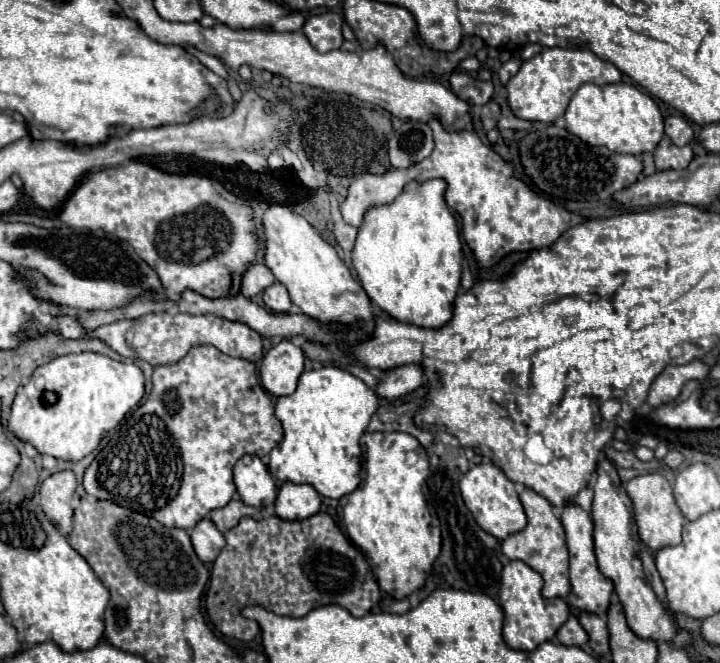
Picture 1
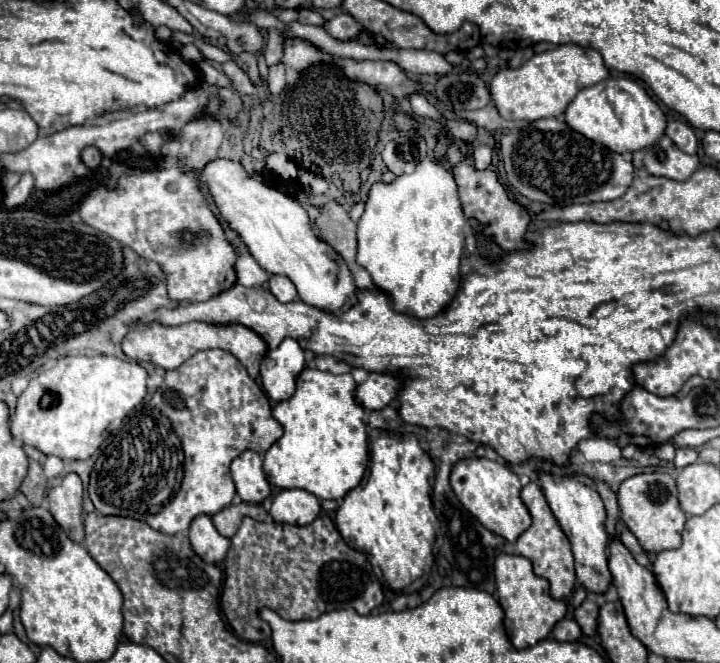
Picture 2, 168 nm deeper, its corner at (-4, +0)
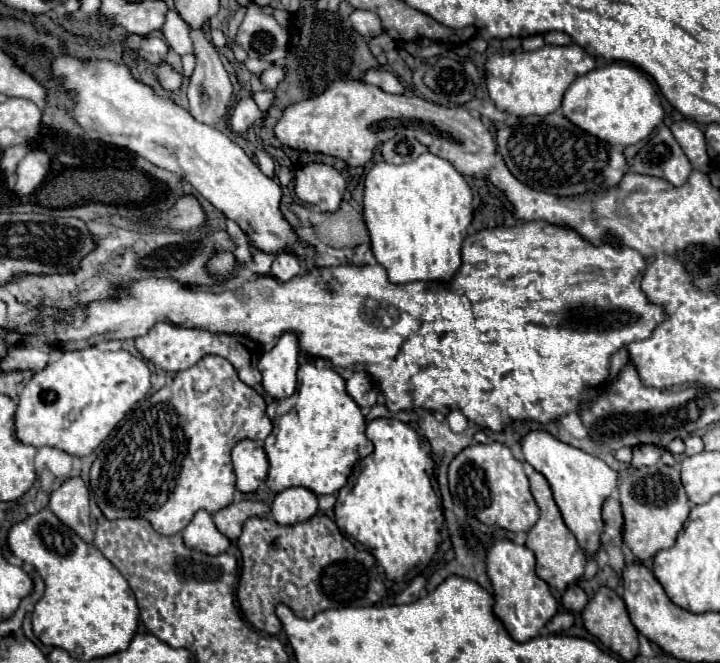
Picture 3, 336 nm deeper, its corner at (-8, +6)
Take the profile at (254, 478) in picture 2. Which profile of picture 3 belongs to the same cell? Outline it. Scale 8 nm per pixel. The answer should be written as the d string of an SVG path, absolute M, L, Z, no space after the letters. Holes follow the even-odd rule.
M240 440L232 450L232 464L236 472L236 488L240 492L256 492L268 476L268 458L262 442Z

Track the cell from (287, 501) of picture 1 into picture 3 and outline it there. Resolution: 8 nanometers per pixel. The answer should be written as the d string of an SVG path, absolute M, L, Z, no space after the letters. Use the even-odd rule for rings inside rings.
M304 486L282 490L276 494L272 502L272 516L278 524L284 526L304 522L312 518L316 512L318 512L318 496Z

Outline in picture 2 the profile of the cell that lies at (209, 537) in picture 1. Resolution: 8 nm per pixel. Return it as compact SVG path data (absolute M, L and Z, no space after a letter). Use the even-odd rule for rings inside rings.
M196 516L196 520L190 524L188 538L192 550L208 564L222 562L230 548L230 540L214 528L210 516Z

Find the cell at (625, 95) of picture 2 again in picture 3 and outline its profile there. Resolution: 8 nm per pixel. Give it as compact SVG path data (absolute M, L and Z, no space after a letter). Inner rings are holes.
M618 62L600 66L586 76L576 78L564 94L562 112L572 124L580 126L588 134L620 146L632 146L644 140L658 124L664 122L664 108L650 80L640 70Z

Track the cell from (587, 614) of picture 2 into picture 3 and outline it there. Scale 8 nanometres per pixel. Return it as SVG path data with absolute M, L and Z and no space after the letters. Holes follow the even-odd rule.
M576 584L568 586L566 592L564 592L564 596L562 596L562 604L564 604L564 608L568 612L582 612L586 608L588 600L590 600L588 594L580 586L576 586Z

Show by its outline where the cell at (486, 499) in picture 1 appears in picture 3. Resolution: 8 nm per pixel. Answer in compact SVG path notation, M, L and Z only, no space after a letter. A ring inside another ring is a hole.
M500 442L472 444L464 448L450 462L448 480L456 506L462 504L468 514L488 526L500 526L510 532L528 532L538 520L538 506L528 488L524 464L518 462L510 448Z

